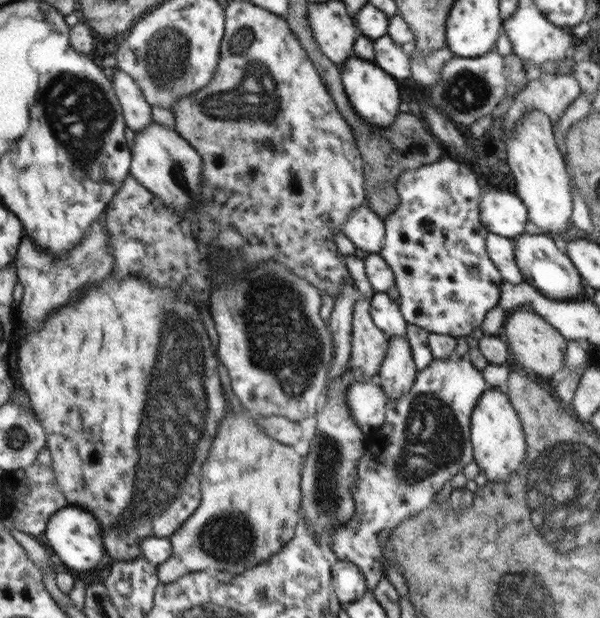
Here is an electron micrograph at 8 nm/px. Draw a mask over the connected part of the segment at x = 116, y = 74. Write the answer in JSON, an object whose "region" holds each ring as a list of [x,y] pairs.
{"region":[[[118,68],[113,72],[111,82],[122,108],[125,125],[134,133],[140,133],[152,125],[151,105],[130,74]]]}

